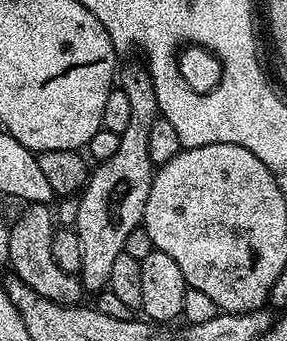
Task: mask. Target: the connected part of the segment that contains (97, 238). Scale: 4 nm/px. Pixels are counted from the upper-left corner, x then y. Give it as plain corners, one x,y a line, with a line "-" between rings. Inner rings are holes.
126,66
123,70
121,67
120,89
124,96
128,96
128,105
132,108
128,128
120,134
120,148
116,148
116,153
91,169
86,187
78,198
76,233
84,252
80,281
87,291
93,292
109,287
112,263
116,256
123,254
124,240
142,225
150,190
156,184
156,167
148,156
148,135
152,133
152,124
156,124
160,111
151,71
142,66

